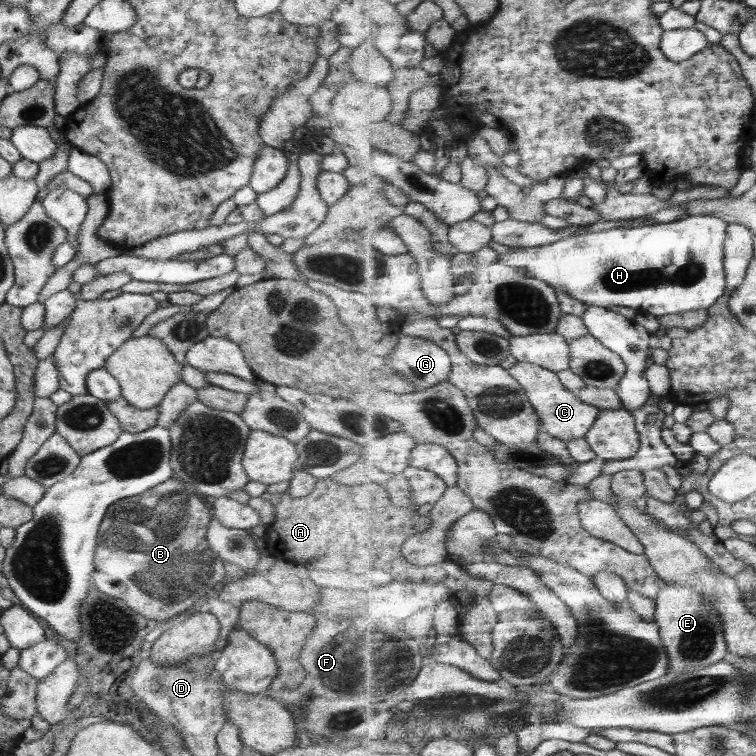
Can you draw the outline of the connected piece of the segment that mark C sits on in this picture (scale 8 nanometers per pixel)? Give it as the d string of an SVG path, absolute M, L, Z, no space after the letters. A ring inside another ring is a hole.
M519 361L516 366L510 367L509 371L529 393L529 399L540 413L541 429L546 429L552 436L572 442L588 436L594 423L598 422L598 417L602 414L601 408L588 404L578 396L576 391L566 388L556 371L522 361Z

